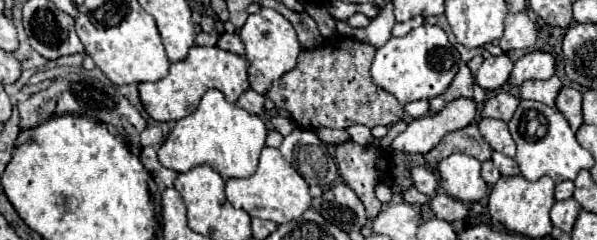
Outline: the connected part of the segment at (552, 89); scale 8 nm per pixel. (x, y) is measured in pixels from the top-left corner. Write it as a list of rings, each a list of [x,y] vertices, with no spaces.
[[[554,75],[546,81],[526,81],[520,85],[520,99],[540,101],[548,107],[554,107],[554,99],[562,87],[562,81]]]

